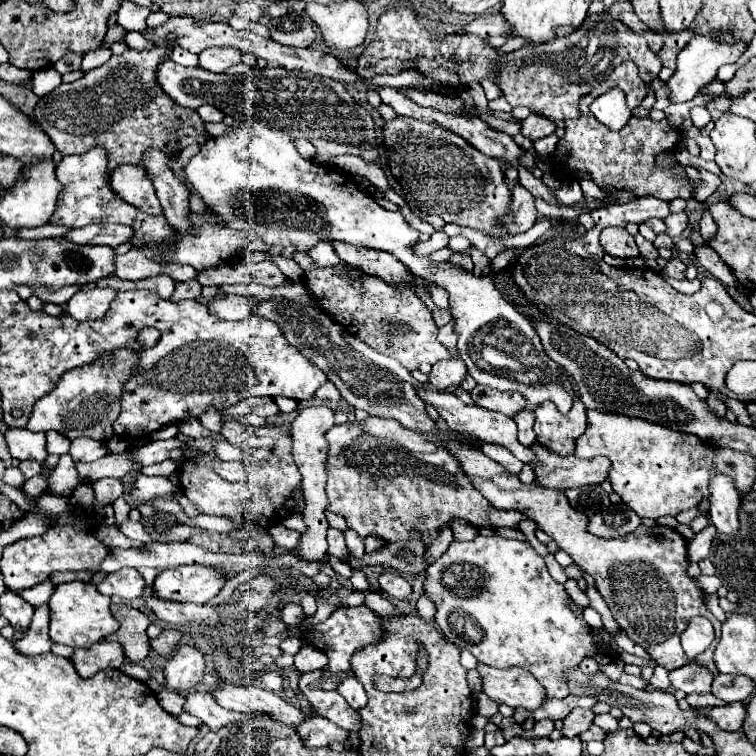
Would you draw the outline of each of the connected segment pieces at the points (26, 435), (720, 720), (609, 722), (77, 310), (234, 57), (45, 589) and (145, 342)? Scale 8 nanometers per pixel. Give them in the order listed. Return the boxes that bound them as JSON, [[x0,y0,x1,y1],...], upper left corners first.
[[6,428,48,464],[708,702,746,732],[594,714,618,732],[68,288,118,322],[198,48,242,72],[18,580,56,606],[138,328,158,346]]

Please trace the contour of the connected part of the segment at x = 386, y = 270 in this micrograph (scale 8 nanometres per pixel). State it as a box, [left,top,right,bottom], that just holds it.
[332,240,408,286]

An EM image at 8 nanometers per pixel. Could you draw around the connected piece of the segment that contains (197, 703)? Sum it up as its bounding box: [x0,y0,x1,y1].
[184,692,248,730]

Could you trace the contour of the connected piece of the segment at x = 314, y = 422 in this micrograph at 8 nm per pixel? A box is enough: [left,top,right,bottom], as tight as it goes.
[292,406,334,560]

